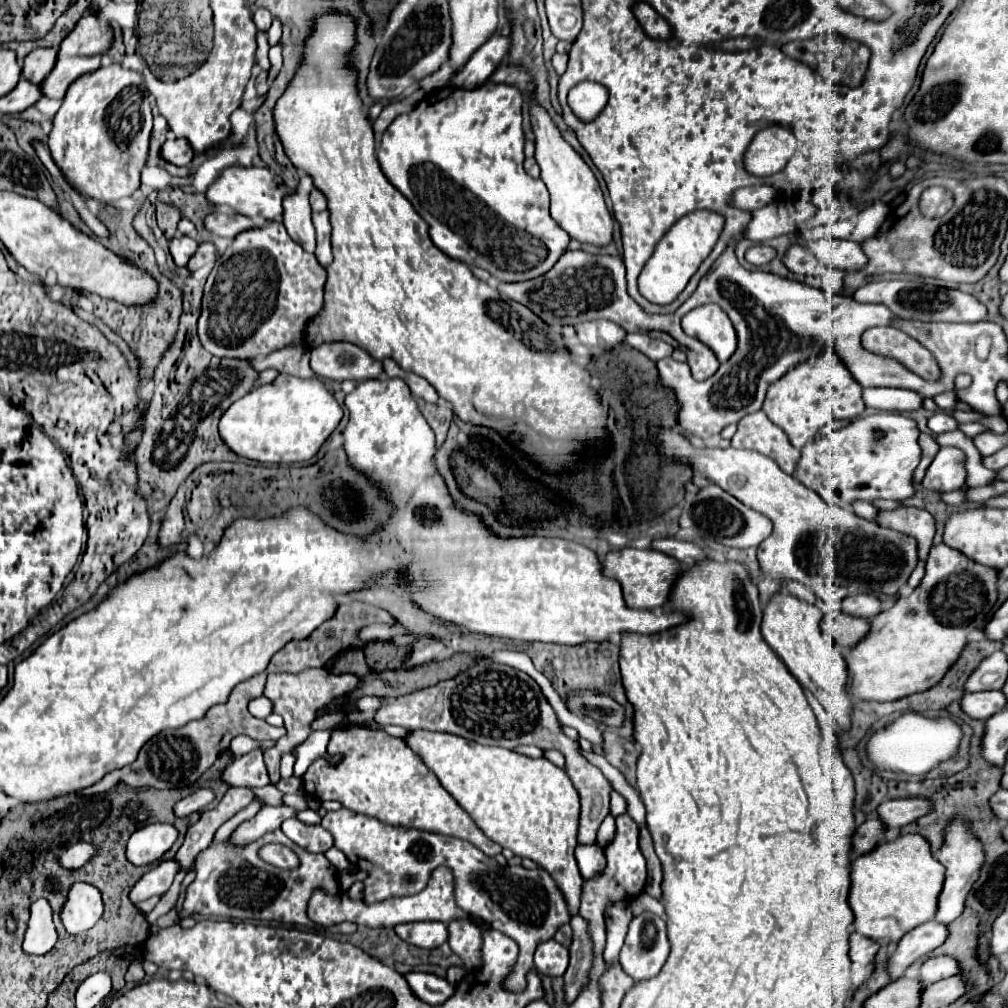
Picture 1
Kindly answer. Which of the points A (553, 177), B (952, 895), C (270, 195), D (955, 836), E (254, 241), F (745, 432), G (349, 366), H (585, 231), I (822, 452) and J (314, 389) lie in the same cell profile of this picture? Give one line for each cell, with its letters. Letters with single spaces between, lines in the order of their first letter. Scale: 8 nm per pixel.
A H
B D
C
E
F
G
I
J

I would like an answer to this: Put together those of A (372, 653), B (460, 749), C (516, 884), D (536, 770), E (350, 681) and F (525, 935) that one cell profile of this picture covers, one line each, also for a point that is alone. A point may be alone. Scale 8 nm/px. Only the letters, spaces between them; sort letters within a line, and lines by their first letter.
A
B D
C F
E

